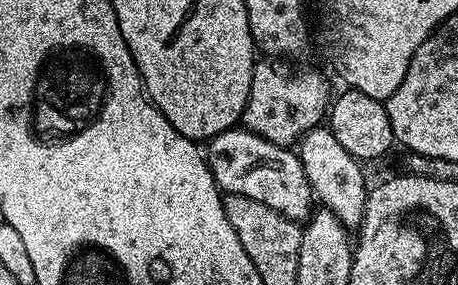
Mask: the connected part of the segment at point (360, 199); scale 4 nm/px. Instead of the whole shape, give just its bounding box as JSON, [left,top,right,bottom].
[297,126,369,230]

